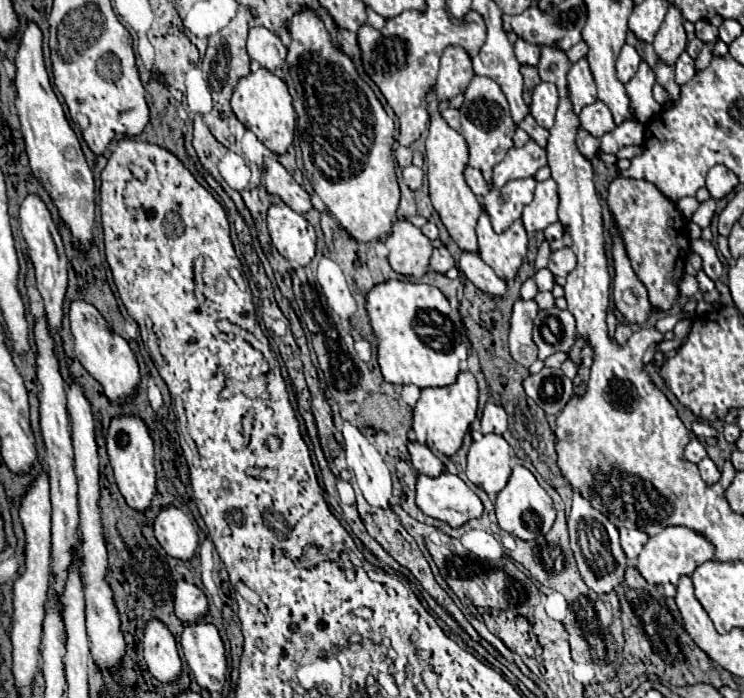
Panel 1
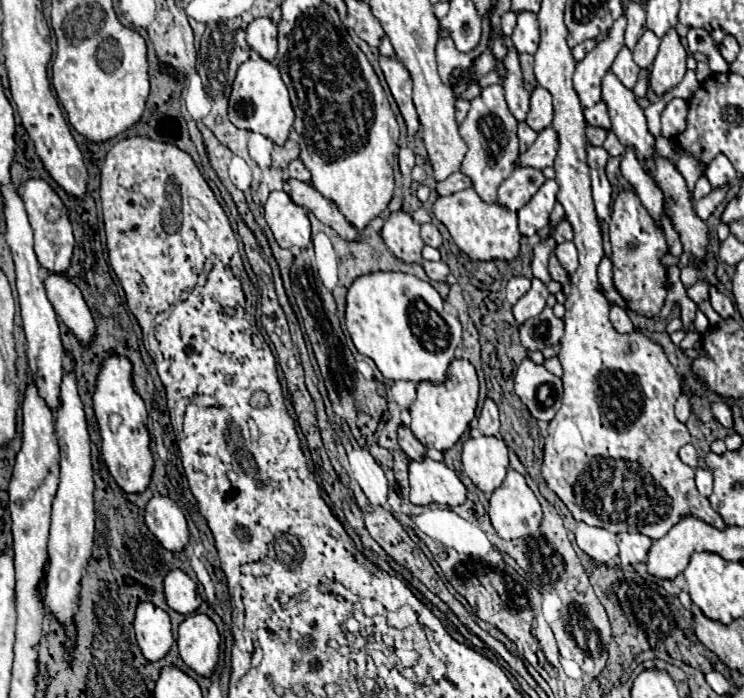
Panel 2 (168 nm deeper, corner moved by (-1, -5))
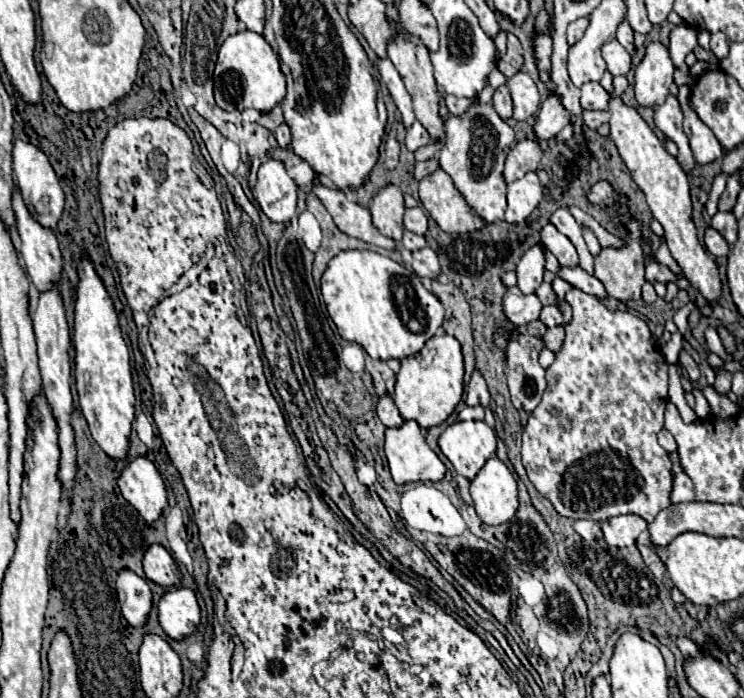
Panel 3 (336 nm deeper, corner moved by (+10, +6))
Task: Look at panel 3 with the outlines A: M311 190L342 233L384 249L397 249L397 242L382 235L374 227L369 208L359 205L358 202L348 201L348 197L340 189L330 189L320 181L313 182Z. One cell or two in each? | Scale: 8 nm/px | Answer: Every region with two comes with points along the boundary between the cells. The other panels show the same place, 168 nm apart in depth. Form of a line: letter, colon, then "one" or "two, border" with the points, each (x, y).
A: one

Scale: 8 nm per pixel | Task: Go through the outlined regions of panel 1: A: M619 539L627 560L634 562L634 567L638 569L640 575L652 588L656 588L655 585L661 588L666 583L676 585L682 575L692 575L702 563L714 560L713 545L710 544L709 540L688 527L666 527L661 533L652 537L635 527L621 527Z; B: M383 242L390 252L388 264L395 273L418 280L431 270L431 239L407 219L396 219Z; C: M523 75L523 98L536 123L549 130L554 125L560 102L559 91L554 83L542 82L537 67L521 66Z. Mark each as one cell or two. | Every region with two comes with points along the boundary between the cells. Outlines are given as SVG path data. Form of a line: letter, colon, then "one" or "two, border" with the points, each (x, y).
A: two, border (649, 537), (641, 550), (633, 561)
B: one
C: two, border (541, 82), (531, 92), (530, 105)

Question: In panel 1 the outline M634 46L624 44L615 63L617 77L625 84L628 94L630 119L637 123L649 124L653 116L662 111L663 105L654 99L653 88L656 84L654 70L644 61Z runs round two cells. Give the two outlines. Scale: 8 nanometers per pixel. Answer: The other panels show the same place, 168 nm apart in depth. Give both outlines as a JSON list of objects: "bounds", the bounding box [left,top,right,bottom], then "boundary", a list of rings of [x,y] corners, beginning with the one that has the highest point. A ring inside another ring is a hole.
[{"bounds":[615,44,644,84],"boundary":[[[624,44],[620,54],[618,54],[618,59],[615,63],[615,70],[617,71],[618,79],[623,84],[628,83],[628,81],[636,75],[639,64],[644,60],[644,55],[638,55],[640,53],[640,49],[637,50],[634,46]]]},{"bounds":[625,60,663,124],"boundary":[[[642,60],[636,75],[625,83],[628,94],[630,119],[637,123],[649,124],[653,116],[662,111],[663,105],[654,99],[653,88],[656,84],[654,70]]]}]

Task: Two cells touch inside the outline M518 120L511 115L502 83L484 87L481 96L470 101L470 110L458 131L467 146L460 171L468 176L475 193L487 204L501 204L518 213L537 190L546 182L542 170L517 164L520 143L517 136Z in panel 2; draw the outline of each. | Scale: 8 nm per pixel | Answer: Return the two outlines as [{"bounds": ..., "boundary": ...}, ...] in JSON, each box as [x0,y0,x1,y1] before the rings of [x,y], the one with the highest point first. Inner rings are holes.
[{"bounds":[458,83,520,204],"boundary":[[[502,83],[484,87],[481,96],[470,101],[470,110],[458,131],[467,146],[460,171],[468,176],[475,193],[487,204],[498,204],[500,184],[513,173],[520,158],[517,136],[518,120],[511,115],[504,96]]]},{"bounds":[498,165,546,213],"boundary":[[[515,165],[513,173],[500,184],[498,204],[518,213],[546,182],[542,170]]]}]

